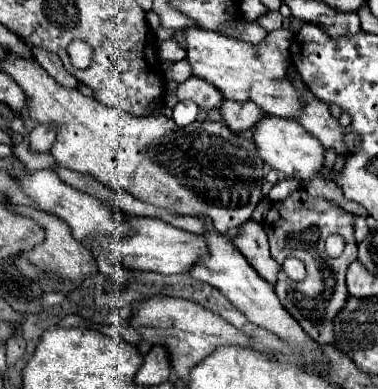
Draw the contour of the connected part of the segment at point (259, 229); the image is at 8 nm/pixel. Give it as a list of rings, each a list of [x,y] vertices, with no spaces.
[[[247,220],[239,226],[239,234],[233,236],[233,244],[241,250],[241,254],[247,258],[247,262],[259,272],[261,278],[267,282],[277,280],[277,262],[269,254],[269,242],[263,232],[263,226],[255,220]]]

